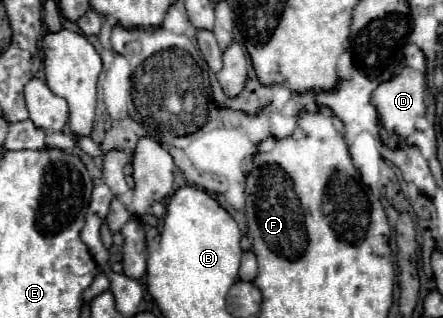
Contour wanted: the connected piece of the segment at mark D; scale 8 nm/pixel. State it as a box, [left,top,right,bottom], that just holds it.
[371,66,427,140]

